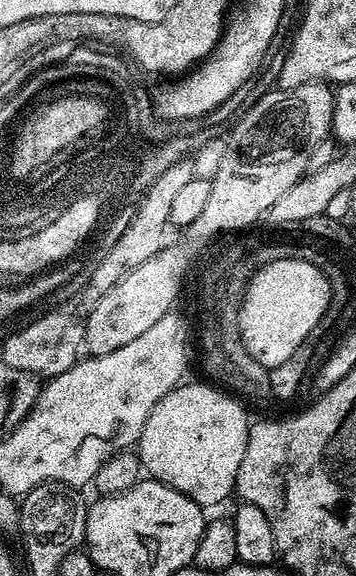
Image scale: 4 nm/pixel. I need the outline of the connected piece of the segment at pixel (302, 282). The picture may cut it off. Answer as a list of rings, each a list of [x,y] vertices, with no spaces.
[[[281,258],[254,272],[242,295],[238,327],[244,348],[267,368],[284,364],[320,323],[329,308],[330,279],[319,266],[299,258]]]

